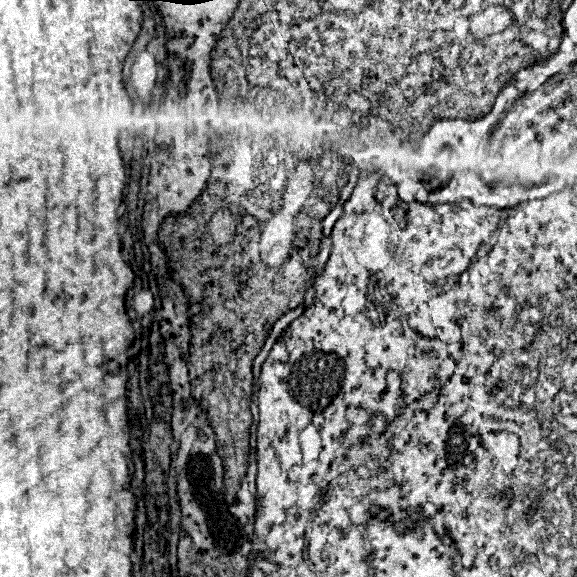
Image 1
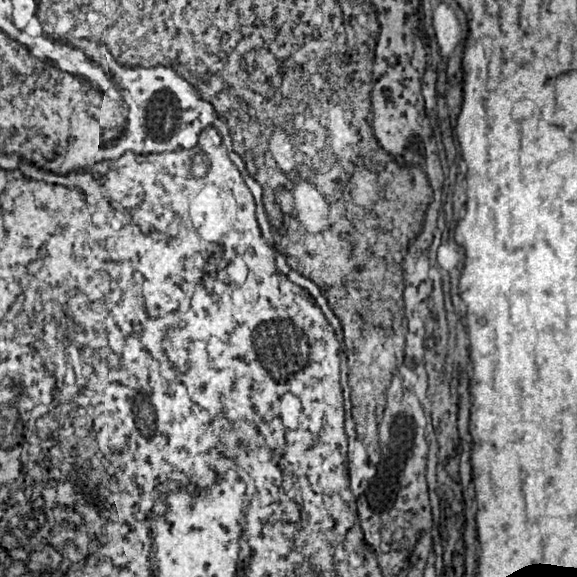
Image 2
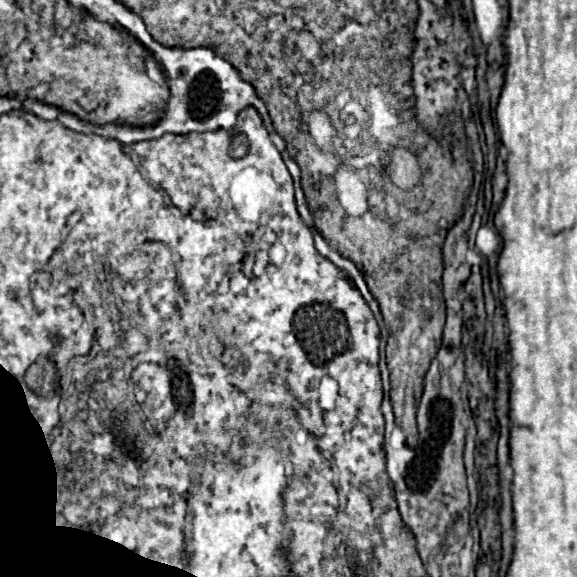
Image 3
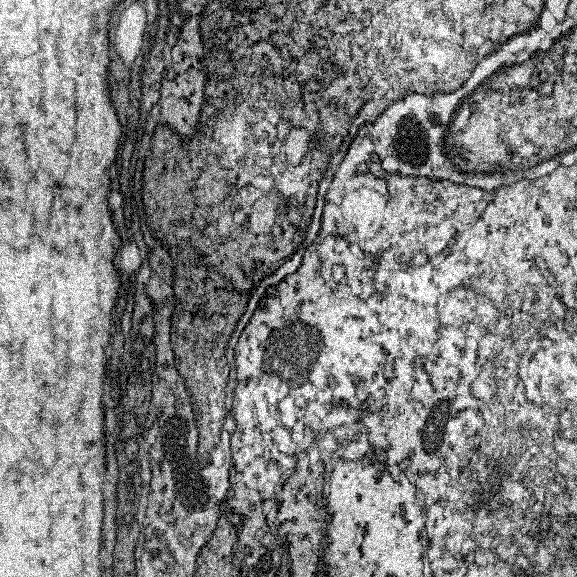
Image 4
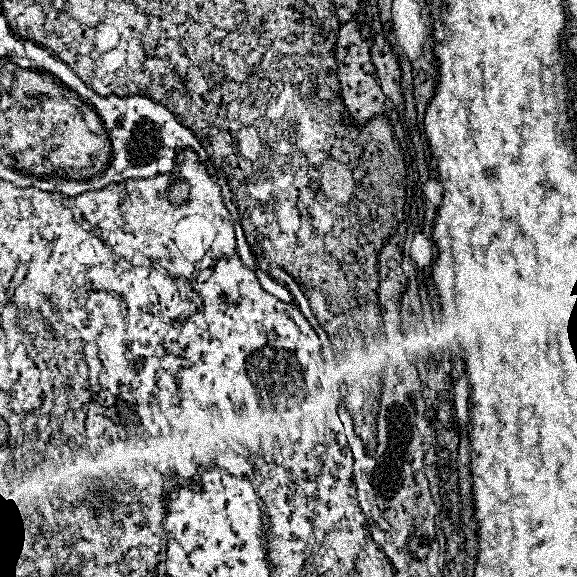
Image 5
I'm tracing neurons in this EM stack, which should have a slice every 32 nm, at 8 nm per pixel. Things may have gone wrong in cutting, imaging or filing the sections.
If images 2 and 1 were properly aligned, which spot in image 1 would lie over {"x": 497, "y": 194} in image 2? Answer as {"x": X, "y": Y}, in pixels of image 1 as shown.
{"x": 89, "y": 242}

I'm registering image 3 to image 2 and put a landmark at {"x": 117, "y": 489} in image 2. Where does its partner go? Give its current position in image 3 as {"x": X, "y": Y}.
{"x": 155, "y": 471}

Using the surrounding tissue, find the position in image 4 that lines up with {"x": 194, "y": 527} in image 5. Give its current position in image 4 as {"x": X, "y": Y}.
{"x": 394, "y": 504}

